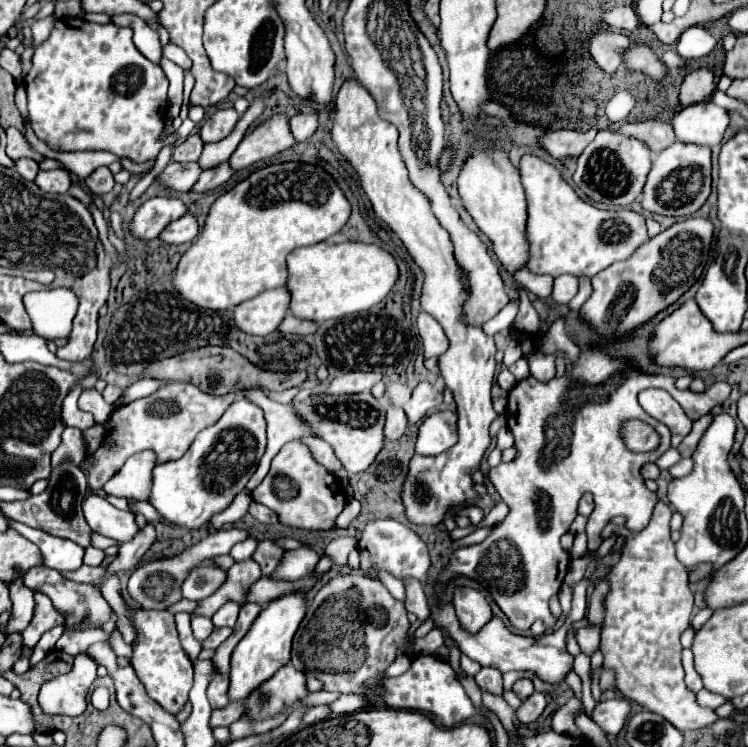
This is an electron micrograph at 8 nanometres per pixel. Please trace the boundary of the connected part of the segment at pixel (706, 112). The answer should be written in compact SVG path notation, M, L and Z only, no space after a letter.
M712 101L694 103L676 111L672 117L676 139L682 143L714 147L722 143L722 135L728 127L728 111Z

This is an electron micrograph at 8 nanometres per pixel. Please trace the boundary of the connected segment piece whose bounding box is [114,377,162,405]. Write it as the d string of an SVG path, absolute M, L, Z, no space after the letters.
M148 377L138 379L138 381L134 381L130 387L124 389L124 393L120 395L120 399L118 399L114 405L124 405L124 403L130 403L130 401L134 401L134 399L148 397L148 395L152 395L160 385L162 385L162 381L156 381L156 379L148 379Z

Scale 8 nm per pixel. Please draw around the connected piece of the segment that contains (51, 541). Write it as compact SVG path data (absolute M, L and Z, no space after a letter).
M8 521L8 525L40 547L46 567L52 567L56 571L74 571L74 569L82 567L84 547L80 547L78 543L50 535L46 531L26 527L26 525L16 523L16 521Z

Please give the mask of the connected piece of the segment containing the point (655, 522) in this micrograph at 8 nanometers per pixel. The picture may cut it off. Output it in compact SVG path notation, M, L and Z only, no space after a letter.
M658 501L650 523L640 532L632 533L625 527L621 528L621 535L625 538L625 548L618 561L618 565L608 573L610 593L604 599L606 619L602 627L602 643L600 649L604 653L604 667L616 669L616 683L614 687L626 695L628 699L640 703L646 711L658 713L666 721L670 721L680 731L694 731L706 725L712 725L718 715L714 709L700 707L696 703L696 695L686 689L684 685L684 667L682 667L682 645L680 635L690 625L690 615L694 607L694 595L688 587L688 573L684 565L676 559L674 541L670 539L670 517L672 511L666 503Z

